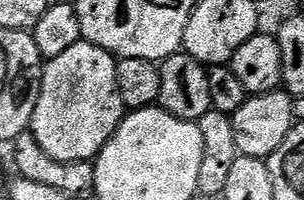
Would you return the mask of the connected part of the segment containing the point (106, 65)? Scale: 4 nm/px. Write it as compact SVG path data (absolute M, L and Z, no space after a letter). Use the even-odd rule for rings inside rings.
M81 39L76 46L64 50L60 58L45 61L40 94L30 119L29 131L34 133L36 142L40 142L40 150L44 150L44 154L52 154L56 162L85 164L102 153L112 134L122 124L123 115L124 105L118 85L118 60L108 50Z

